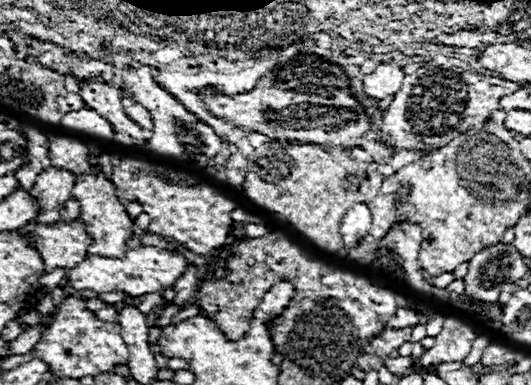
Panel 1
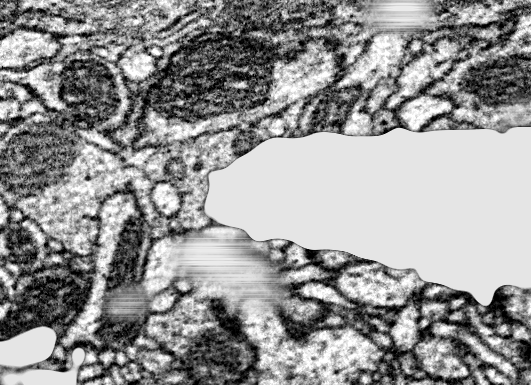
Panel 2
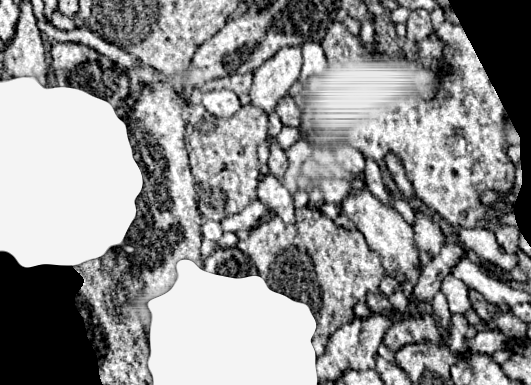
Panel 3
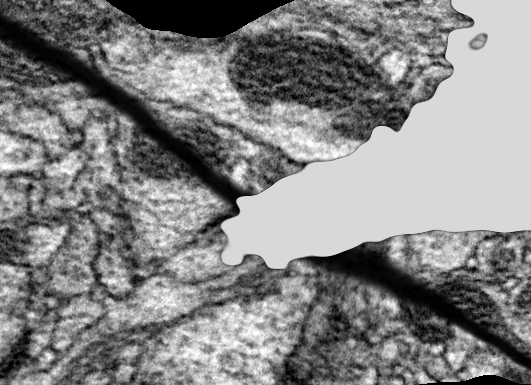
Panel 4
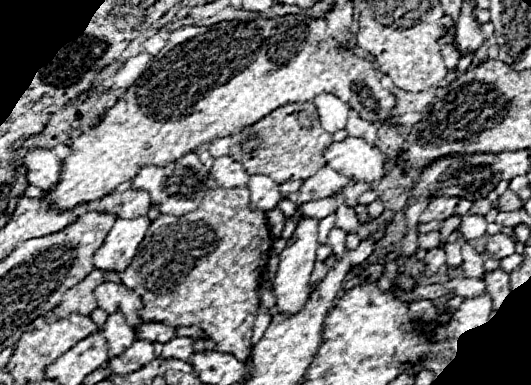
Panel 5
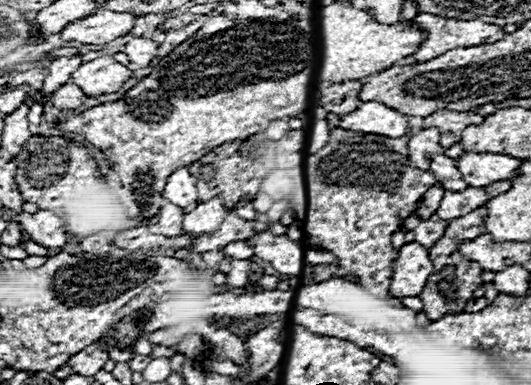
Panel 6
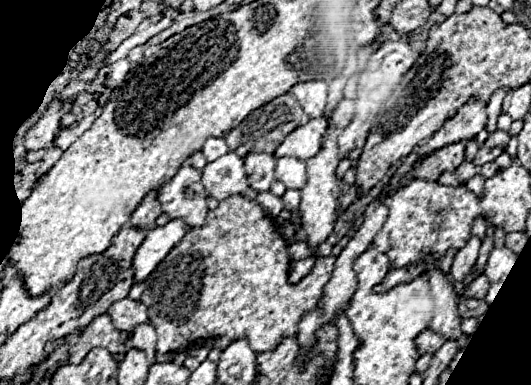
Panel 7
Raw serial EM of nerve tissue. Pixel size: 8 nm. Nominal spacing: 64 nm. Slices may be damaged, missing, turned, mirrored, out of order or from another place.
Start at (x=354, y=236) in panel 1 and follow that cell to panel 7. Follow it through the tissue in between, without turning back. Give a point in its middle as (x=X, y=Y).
(x=312, y=96)

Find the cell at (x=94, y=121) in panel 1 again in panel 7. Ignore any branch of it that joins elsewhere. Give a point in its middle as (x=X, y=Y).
(x=160, y=241)

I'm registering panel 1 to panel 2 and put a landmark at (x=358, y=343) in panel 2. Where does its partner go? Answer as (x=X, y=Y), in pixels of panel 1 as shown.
(x=176, y=332)

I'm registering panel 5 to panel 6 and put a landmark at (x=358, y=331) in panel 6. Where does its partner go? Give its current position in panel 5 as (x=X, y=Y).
(x=291, y=371)

